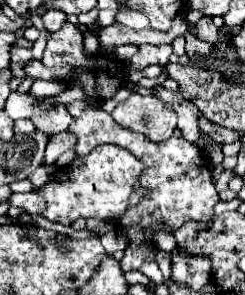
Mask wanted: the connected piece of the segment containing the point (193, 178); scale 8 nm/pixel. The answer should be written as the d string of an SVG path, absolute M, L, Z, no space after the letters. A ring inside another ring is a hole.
M77 100L69 102L67 110L71 110L71 116L75 118L75 126L71 126L69 132L77 136L77 144L75 144L77 156L89 154L93 146L107 142L127 148L135 158L139 158L145 164L145 170L139 176L139 184L147 190L147 194L143 196L143 202L139 202L139 206L129 206L127 212L117 220L119 230L123 230L129 236L129 244L121 260L123 272L139 270L143 262L155 262L159 248L155 246L153 238L159 232L175 234L175 230L179 230L189 220L205 220L205 222L211 220L213 206L219 202L219 194L213 186L213 176L205 164L201 148L189 144L185 138L175 138L175 136L159 144L149 142L143 134L121 128L105 110L93 108L85 102L77 102Z

